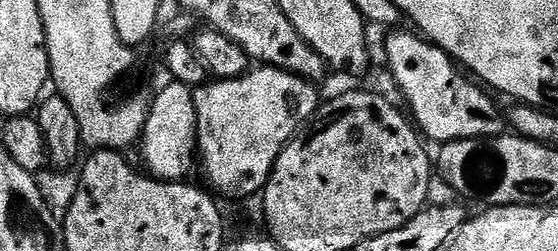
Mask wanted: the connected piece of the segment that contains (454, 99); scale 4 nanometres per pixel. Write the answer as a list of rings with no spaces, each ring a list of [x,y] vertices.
[[[415,30],[396,31],[384,43],[384,59],[388,62],[388,71],[392,74],[395,83],[404,95],[410,109],[413,122],[419,132],[427,139],[434,140],[438,145],[451,143],[462,139],[490,139],[505,134],[506,119],[497,105],[482,91],[475,82],[470,83],[468,78],[440,47],[435,47],[423,35]]]

